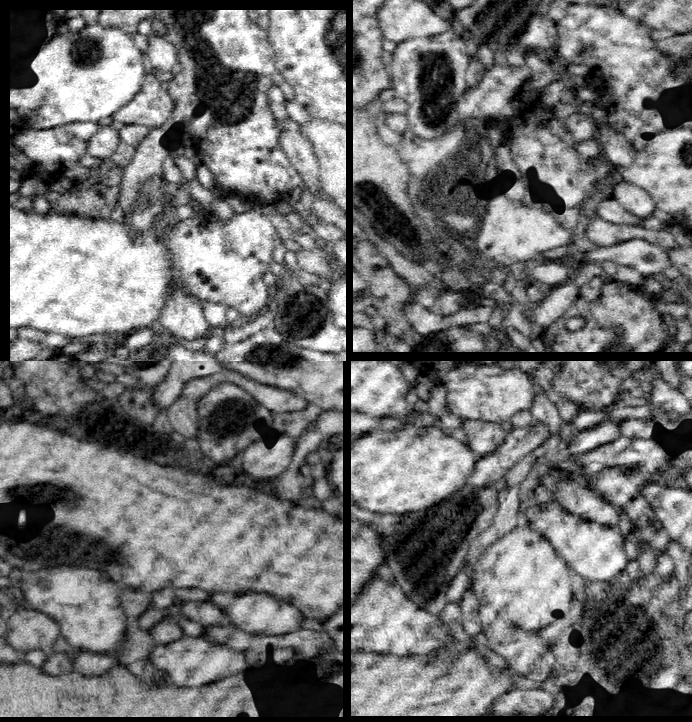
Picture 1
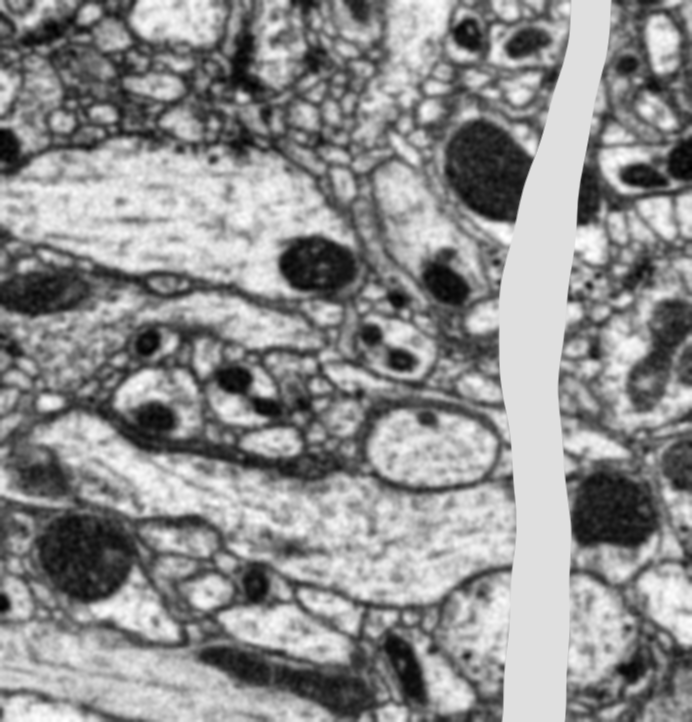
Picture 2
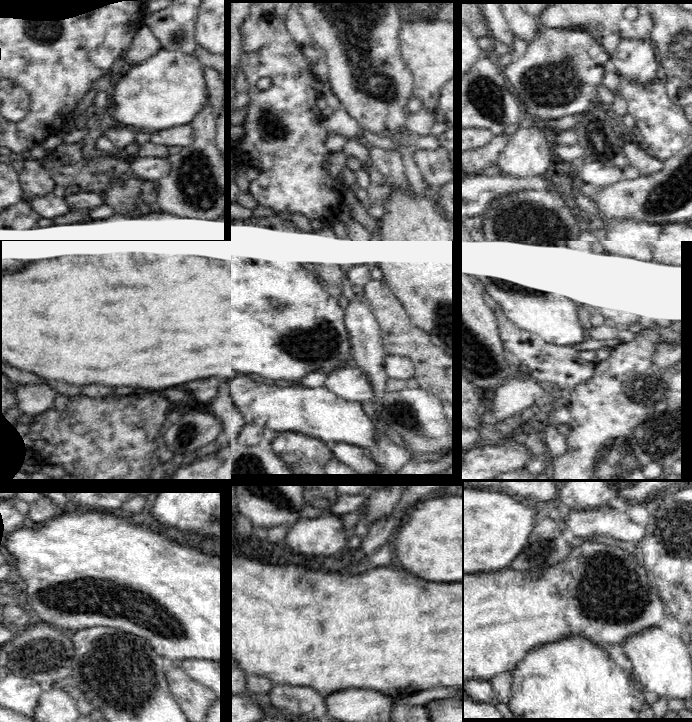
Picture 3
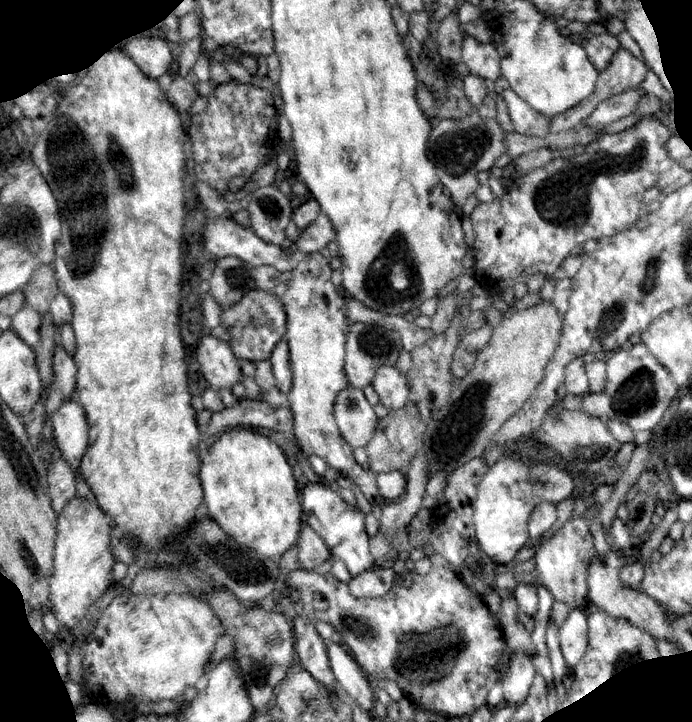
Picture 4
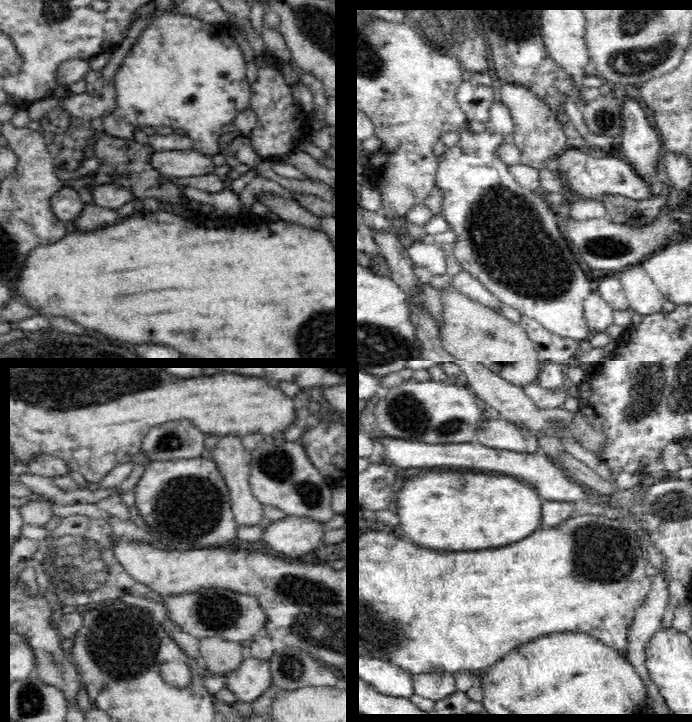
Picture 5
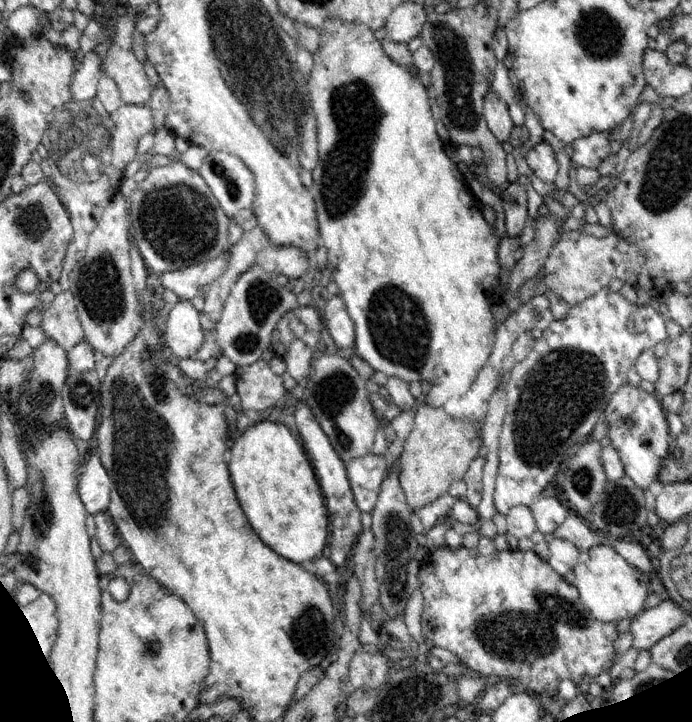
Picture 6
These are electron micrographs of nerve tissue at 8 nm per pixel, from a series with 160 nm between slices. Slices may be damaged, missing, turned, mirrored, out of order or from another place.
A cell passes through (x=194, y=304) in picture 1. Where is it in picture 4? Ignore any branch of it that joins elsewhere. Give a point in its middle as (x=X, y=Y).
(x=314, y=238)

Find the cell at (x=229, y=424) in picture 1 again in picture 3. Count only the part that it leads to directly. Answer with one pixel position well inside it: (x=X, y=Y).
(x=307, y=456)

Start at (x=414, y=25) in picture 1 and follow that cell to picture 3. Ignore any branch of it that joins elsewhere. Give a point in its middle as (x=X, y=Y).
(x=434, y=52)

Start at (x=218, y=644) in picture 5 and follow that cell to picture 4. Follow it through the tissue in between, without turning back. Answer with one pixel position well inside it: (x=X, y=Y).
(x=39, y=292)

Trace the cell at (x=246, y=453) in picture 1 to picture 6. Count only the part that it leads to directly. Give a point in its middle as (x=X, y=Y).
(x=184, y=336)

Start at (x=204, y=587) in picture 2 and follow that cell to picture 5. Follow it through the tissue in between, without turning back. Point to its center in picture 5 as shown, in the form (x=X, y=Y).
(x=254, y=678)

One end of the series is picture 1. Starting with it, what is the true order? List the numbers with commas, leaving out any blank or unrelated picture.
1, 4, 3, 2, 5, 6

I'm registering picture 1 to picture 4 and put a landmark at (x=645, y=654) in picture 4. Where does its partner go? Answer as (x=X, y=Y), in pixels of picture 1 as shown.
(x=681, y=139)

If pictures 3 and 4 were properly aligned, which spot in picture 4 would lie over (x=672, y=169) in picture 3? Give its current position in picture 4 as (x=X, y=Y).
(x=636, y=583)

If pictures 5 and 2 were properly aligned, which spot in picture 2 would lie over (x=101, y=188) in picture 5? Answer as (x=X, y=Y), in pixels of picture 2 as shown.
(x=108, y=110)

